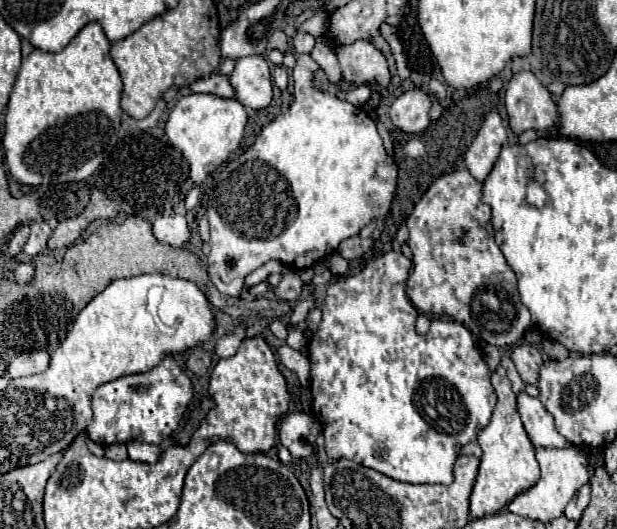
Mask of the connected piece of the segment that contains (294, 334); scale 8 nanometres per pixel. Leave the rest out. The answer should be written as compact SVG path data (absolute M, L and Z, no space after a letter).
M291 328L288 332L286 343L291 348L297 351L302 351L303 348L307 345L307 340L299 329Z

